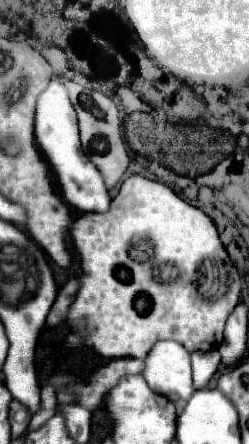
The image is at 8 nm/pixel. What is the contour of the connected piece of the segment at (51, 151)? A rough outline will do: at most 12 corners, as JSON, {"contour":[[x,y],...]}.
{"contour":[[57,77],[39,95],[35,137],[79,213],[111,203],[81,149],[77,113]]}

